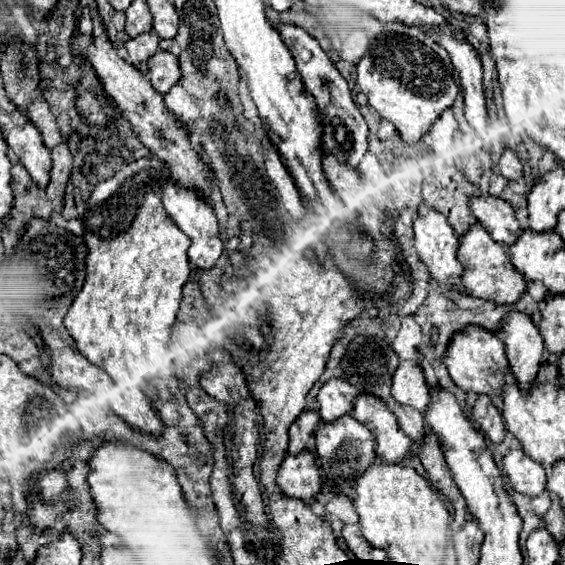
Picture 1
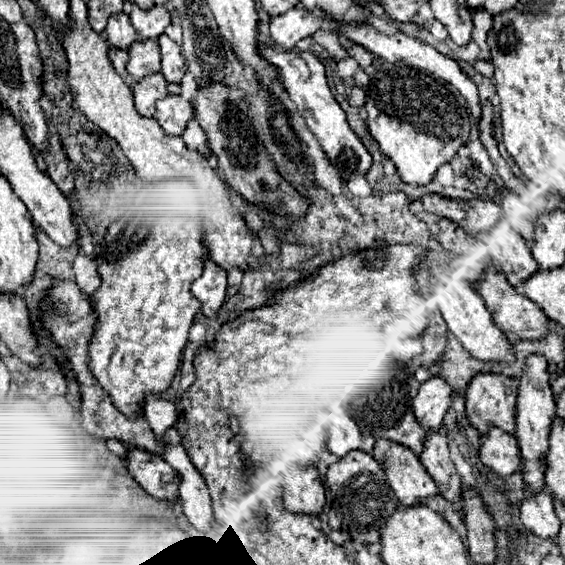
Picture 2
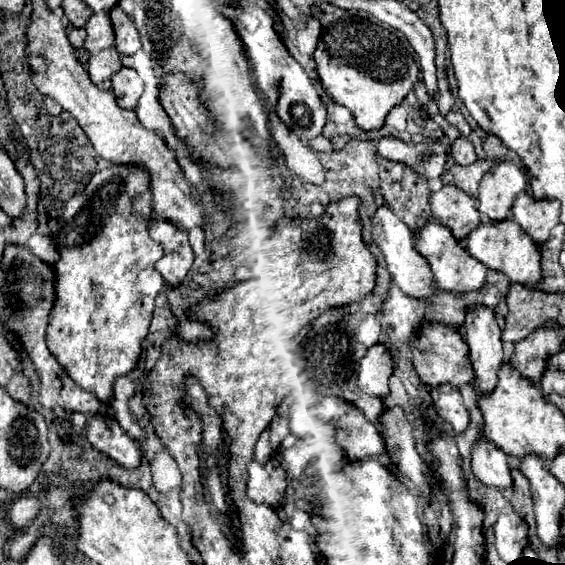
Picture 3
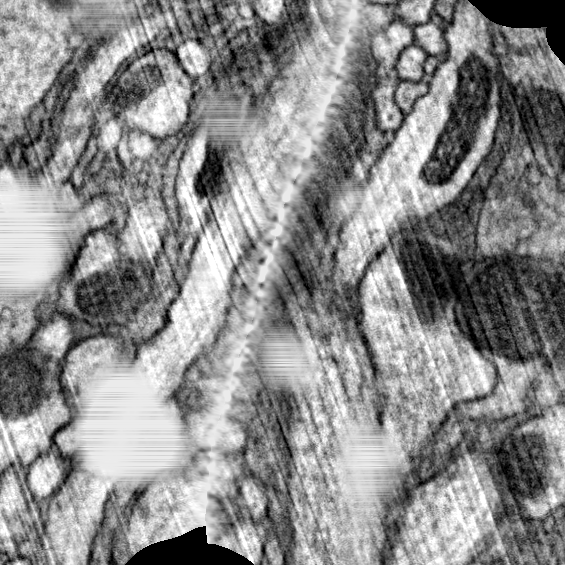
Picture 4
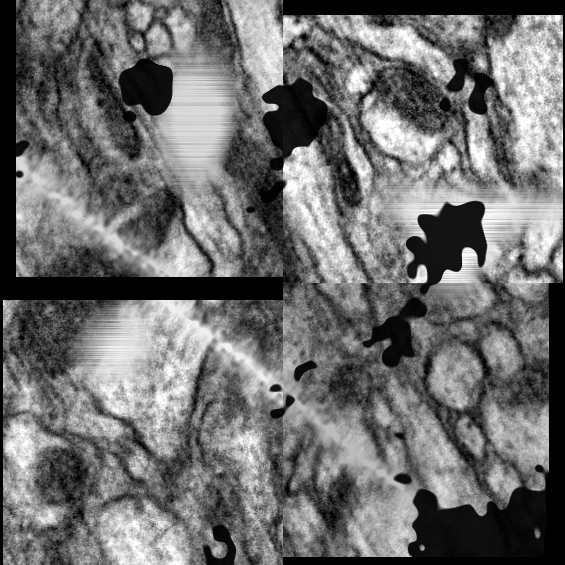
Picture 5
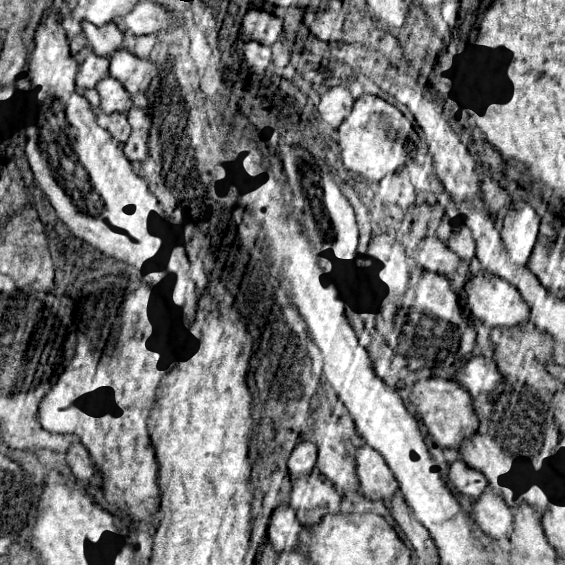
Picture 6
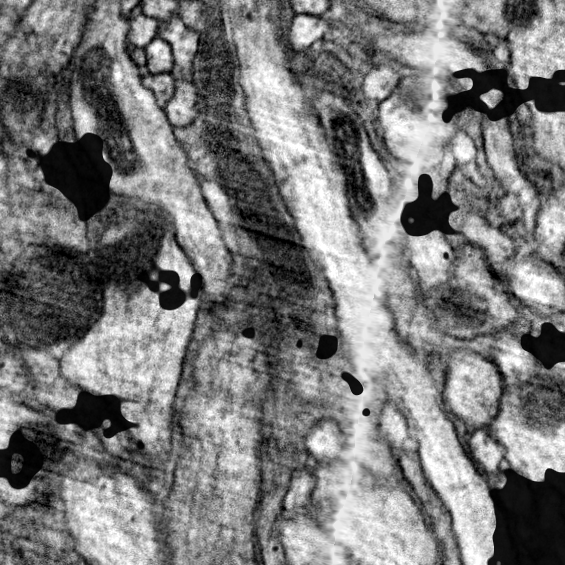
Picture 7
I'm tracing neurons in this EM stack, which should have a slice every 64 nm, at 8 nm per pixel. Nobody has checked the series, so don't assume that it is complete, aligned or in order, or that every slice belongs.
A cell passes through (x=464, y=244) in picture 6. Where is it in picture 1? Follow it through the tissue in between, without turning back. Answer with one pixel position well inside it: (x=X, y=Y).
(x=512, y=169)

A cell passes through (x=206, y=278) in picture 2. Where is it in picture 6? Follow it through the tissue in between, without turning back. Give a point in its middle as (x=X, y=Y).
(x=93, y=187)

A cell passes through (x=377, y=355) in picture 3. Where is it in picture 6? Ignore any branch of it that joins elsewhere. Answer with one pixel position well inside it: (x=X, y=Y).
(x=376, y=481)

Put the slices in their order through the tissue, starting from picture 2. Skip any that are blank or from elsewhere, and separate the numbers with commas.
2, 3, 1, 5, 7, 4, 6

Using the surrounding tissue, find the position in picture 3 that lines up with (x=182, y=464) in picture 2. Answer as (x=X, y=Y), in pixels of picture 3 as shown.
(x=149, y=439)

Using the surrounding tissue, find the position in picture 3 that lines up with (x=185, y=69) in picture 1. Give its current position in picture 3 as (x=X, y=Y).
(x=148, y=82)

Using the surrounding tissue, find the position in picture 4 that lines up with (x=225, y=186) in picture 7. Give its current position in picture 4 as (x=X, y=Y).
(x=338, y=190)

